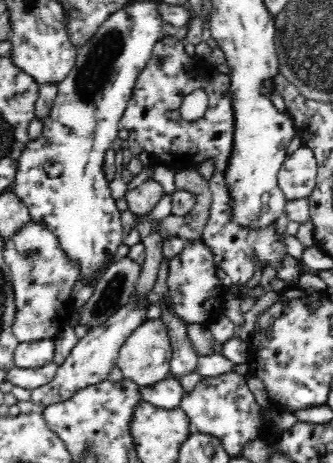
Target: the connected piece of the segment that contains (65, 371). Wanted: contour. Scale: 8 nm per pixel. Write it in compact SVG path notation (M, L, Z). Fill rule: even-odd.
M132 299L128 305L118 309L112 317L109 317L104 323L92 326L86 331L80 331L78 341L70 349L68 355L59 363L55 376L44 385L31 389L30 400L35 409L42 410L50 405L68 401L72 399L78 391L82 391L88 385L102 382L110 368L116 363L120 348L128 339L131 331L138 327L144 320L146 307L137 307L135 299Z

